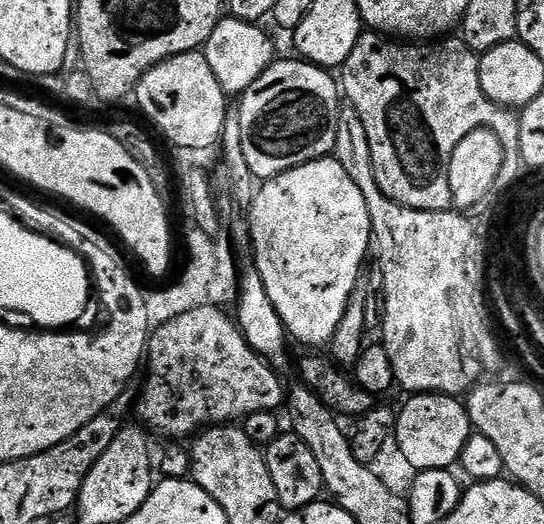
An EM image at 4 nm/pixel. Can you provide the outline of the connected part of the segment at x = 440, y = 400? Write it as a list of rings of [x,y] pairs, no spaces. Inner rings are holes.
[[[415,394],[398,409],[393,429],[394,443],[399,443],[399,452],[415,467],[415,470],[454,469],[459,463],[461,450],[472,434],[471,419],[466,403],[458,396],[438,394]]]

